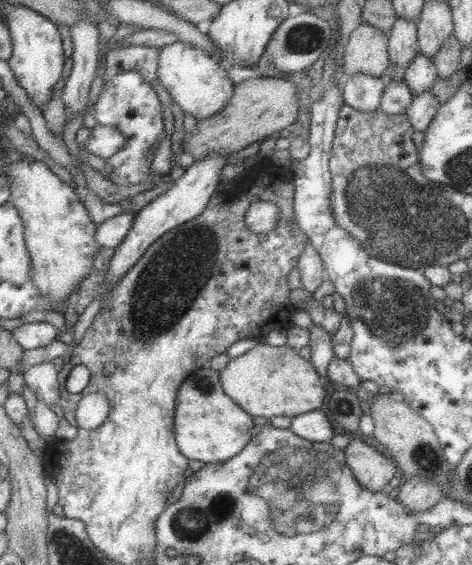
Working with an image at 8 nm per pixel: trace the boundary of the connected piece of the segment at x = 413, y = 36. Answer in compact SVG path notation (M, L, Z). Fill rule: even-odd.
M397 17L392 29L389 33L388 51L391 64L395 65L394 71L385 78L385 83L390 83L396 79L404 80L404 73L406 67L418 54L418 41L417 41L417 22L409 22L404 18Z

